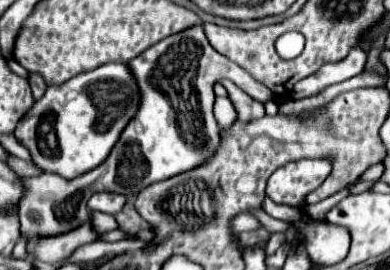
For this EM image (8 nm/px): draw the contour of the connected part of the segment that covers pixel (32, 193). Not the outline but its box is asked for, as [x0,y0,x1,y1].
[20,24,274,242]

